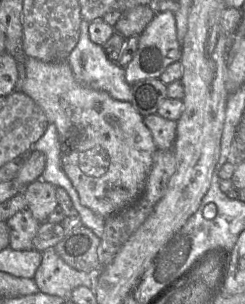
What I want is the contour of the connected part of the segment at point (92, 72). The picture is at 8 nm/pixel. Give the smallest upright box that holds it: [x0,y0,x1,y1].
[67,18,131,102]

